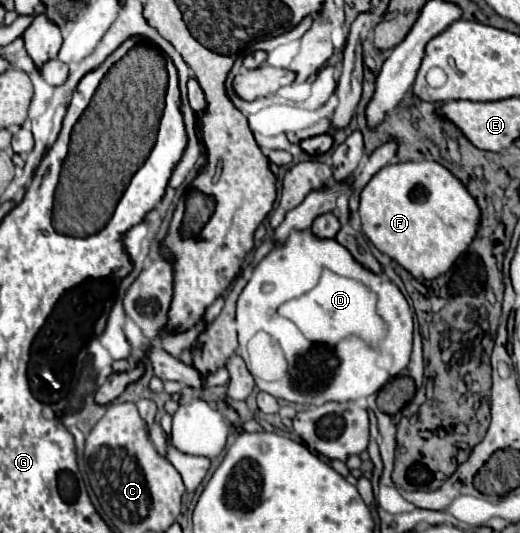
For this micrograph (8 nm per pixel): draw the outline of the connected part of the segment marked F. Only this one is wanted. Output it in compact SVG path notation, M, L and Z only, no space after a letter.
M406 161L382 167L360 195L362 231L372 245L398 261L416 279L446 273L466 251L478 229L478 207L446 167L434 161Z

